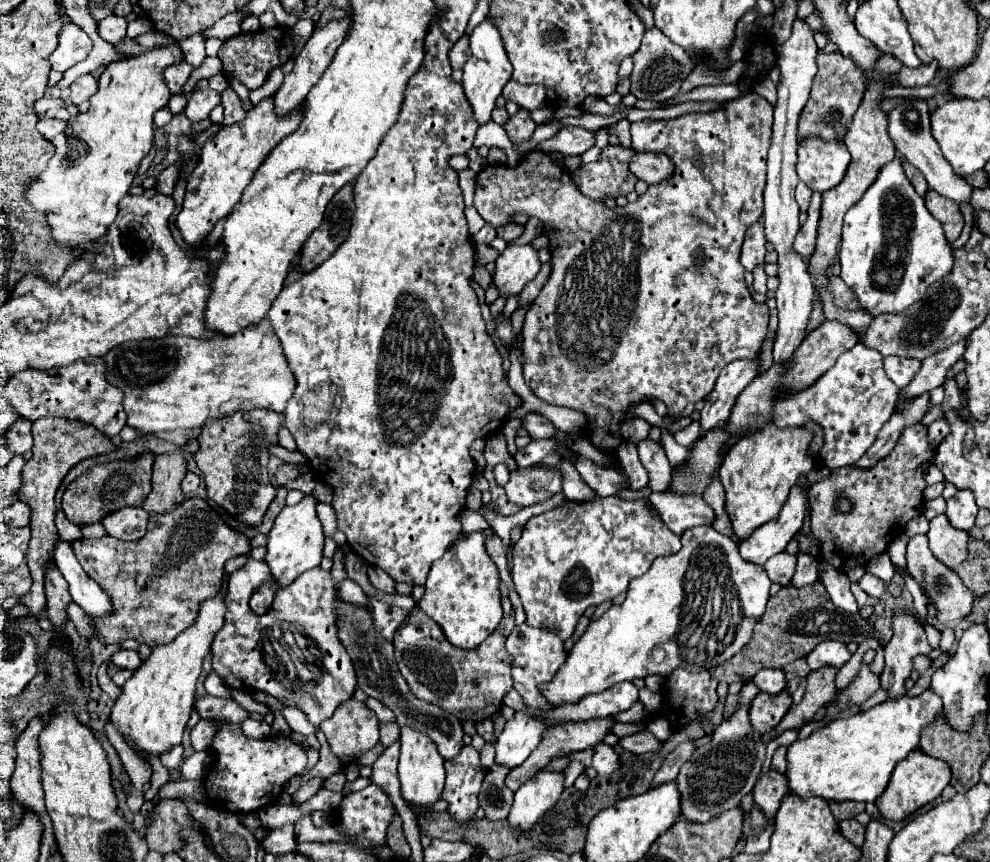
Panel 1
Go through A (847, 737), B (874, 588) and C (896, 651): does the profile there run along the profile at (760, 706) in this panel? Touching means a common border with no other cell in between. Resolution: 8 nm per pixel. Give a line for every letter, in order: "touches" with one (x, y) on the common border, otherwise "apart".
A: apart
B: apart
C: apart

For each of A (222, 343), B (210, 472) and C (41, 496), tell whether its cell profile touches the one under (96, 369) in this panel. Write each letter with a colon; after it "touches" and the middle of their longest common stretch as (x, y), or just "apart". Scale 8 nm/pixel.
A: touches (116, 387)
B: apart
C: touches (77, 420)

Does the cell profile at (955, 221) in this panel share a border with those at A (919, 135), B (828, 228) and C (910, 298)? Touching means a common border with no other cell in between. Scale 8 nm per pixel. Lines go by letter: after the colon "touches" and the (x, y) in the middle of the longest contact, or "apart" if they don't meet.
A: touches (944, 196)
B: apart
C: touches (936, 219)

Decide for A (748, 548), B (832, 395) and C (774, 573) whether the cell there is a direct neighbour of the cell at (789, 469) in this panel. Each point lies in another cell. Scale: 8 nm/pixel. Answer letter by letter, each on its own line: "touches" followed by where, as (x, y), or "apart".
A: touches (773, 517)
B: touches (785, 426)
C: apart

